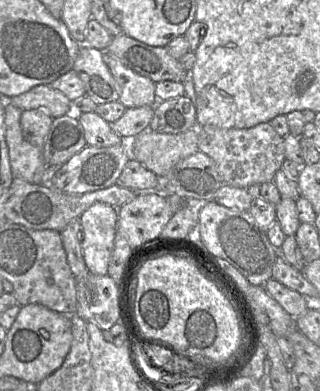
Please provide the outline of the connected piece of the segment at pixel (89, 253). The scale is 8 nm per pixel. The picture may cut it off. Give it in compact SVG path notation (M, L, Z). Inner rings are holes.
M96 202L80 216L82 251L89 272L107 275L117 232L118 208Z

